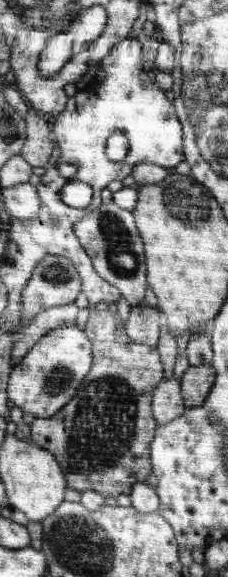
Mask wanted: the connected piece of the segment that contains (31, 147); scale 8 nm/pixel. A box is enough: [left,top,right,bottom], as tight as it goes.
[22,107,52,167]

